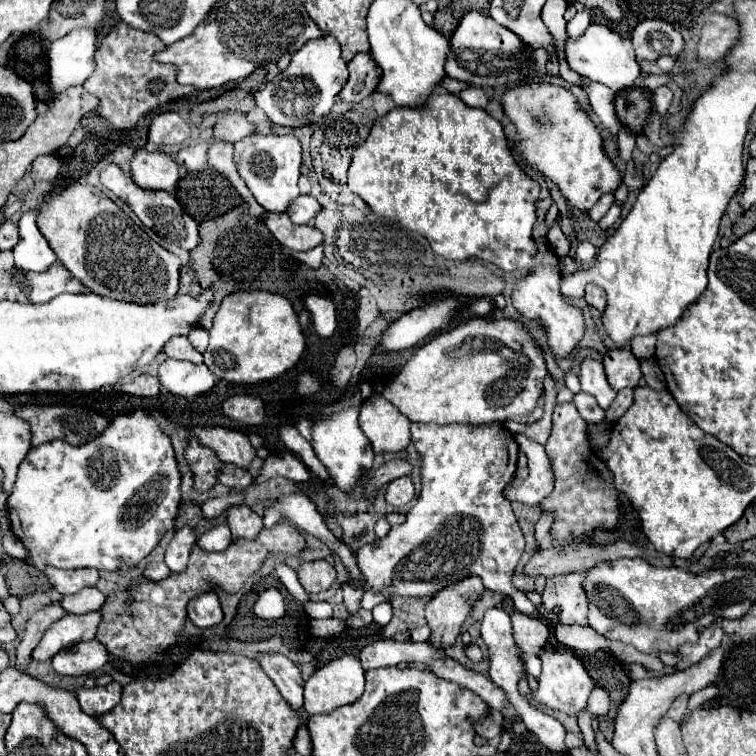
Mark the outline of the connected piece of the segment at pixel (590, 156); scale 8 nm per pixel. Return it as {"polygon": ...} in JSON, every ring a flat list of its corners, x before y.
{"polygon":[[519,83,501,95,505,119,515,127,513,145,531,169,551,179,573,209,587,213,601,195,615,193,621,175,605,155,603,137,577,97,553,83]]}

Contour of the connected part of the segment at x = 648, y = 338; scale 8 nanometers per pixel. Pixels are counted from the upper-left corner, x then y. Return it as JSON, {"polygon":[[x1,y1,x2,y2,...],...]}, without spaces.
{"polygon":[[653,333,653,335,645,335,645,337,637,335,637,337,631,339,631,351,635,353,635,357,637,357,639,361,641,361,643,357,651,359,651,357,655,355,655,351,653,351,655,341,657,341,657,335,655,335,655,333]]}

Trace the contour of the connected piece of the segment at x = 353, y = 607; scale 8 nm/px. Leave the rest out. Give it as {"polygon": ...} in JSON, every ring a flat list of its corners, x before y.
{"polygon":[[343,585,343,599,345,599,345,609,349,615,357,613,361,609,361,599,363,599,363,591,351,587,351,585]]}

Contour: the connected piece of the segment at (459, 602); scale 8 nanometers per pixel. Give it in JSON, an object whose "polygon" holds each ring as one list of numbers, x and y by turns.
{"polygon":[[467,577,459,583,443,587,425,605,425,619,431,629,429,645,437,651,445,651,455,645,461,627,473,607,483,595,485,587,479,577]]}

